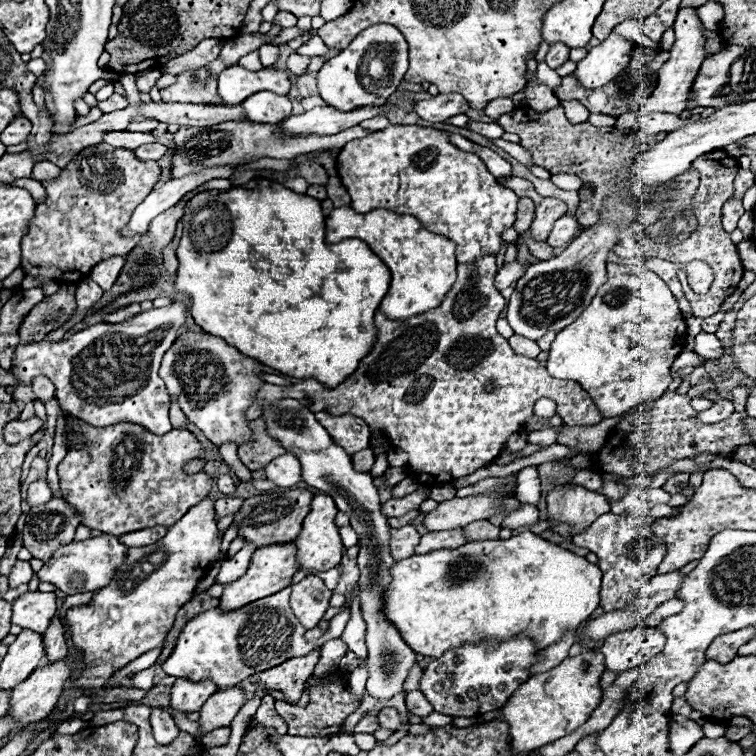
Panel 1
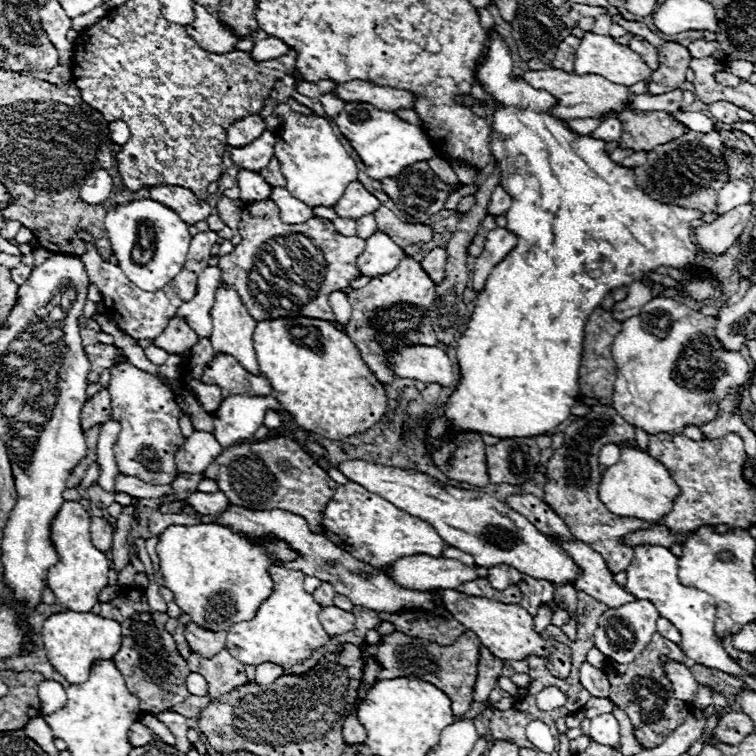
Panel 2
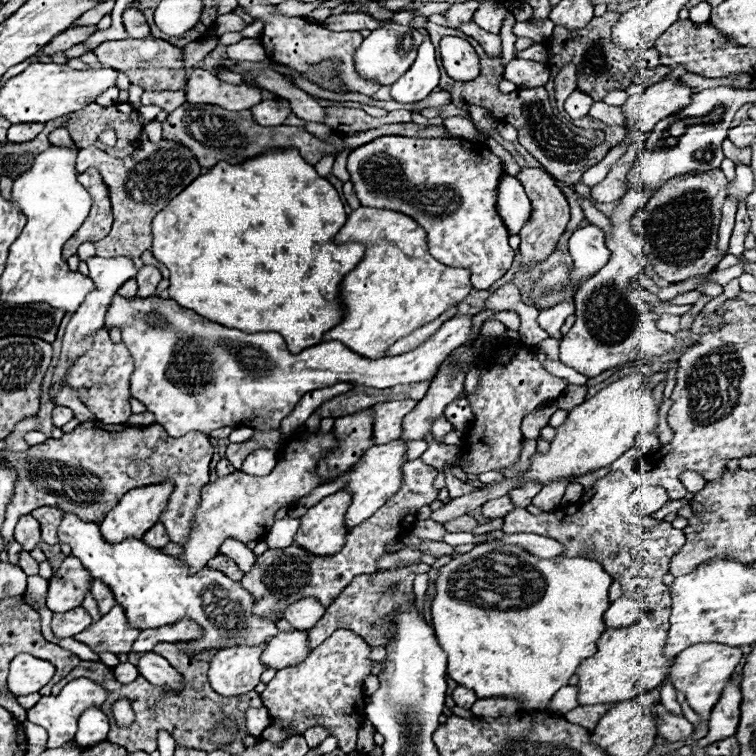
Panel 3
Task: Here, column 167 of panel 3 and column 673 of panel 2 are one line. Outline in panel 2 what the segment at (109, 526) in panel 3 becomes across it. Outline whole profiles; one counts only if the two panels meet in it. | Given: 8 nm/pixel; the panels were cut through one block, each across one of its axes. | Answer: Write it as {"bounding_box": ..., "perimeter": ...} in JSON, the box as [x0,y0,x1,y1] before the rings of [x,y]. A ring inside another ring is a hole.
{"bounding_box":[600,446,678,522],"perimeter":[[[622,446],[622,460],[614,468],[606,468],[600,482],[600,500],[606,508],[618,516],[630,516],[644,522],[656,522],[670,514],[674,500],[678,498],[678,488],[668,476],[666,468],[658,464],[652,456],[630,446]]]}

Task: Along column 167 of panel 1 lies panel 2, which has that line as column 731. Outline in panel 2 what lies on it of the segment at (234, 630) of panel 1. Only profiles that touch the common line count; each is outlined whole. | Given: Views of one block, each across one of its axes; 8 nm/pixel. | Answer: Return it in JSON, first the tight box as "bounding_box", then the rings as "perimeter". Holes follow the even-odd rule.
{"bounding_box":[626,544,746,674],"perimeter":[[[642,544],[634,548],[634,560],[628,566],[626,574],[626,590],[634,592],[634,596],[638,596],[638,600],[650,600],[660,616],[668,618],[682,634],[682,642],[680,648],[684,650],[684,654],[688,658],[692,658],[694,662],[706,666],[706,668],[714,668],[720,672],[728,672],[728,674],[746,674],[728,654],[726,650],[716,642],[714,636],[714,628],[716,621],[717,607],[712,600],[712,596],[708,596],[706,592],[700,590],[690,590],[688,586],[682,586],[678,582],[678,560],[672,558],[674,554],[664,548],[664,546],[652,546],[652,544]]]}

